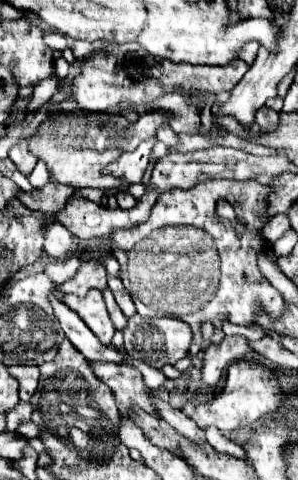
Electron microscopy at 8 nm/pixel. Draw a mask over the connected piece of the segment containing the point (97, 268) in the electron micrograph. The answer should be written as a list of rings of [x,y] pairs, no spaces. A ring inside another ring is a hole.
[[[94,260],[94,262],[84,264],[72,280],[66,280],[64,284],[60,284],[58,292],[82,296],[92,288],[98,288],[98,290],[106,288],[106,268],[104,268],[102,260]]]

